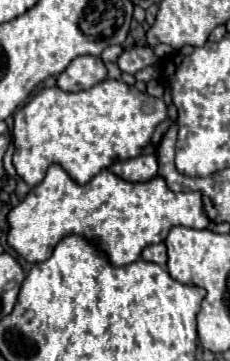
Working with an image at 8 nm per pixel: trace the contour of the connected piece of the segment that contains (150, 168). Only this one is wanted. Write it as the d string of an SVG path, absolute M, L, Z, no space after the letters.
M144 154L130 160L116 160L110 170L128 182L146 182L158 174L158 160L154 154Z

